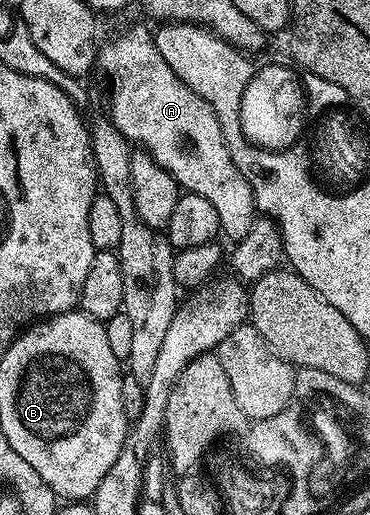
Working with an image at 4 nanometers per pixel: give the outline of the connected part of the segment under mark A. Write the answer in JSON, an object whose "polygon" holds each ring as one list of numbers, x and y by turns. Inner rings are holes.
{"polygon":[[129,27,126,31,119,32,110,43,100,44,96,66,99,71,101,67,102,73,113,82,113,88,109,91,107,118,130,144,148,151,150,157,173,176,178,187,199,197,207,197,207,201,215,205,215,213,219,213,221,235,224,238,236,241,247,237,247,229,251,229,255,218,251,185,245,180,243,173,235,169,235,161,231,161,231,153,223,141,219,117,215,117,211,105,203,101,199,93,179,81,175,69,171,69,171,65,163,61,153,36,154,32,145,27]]}

